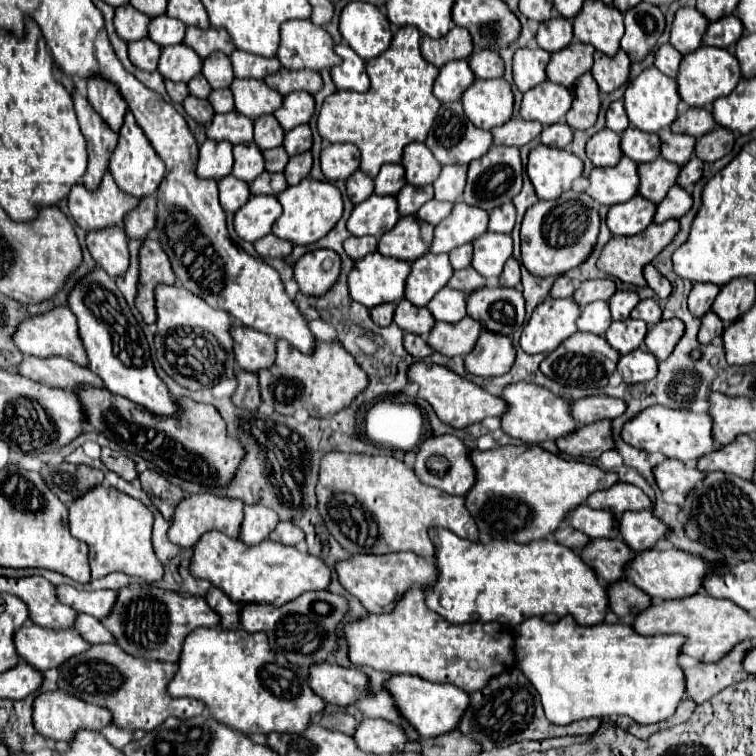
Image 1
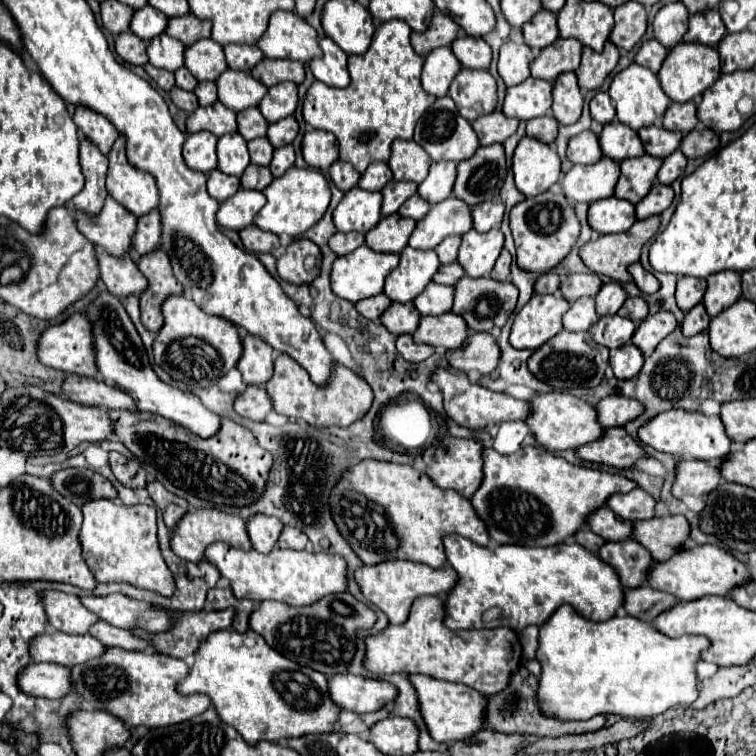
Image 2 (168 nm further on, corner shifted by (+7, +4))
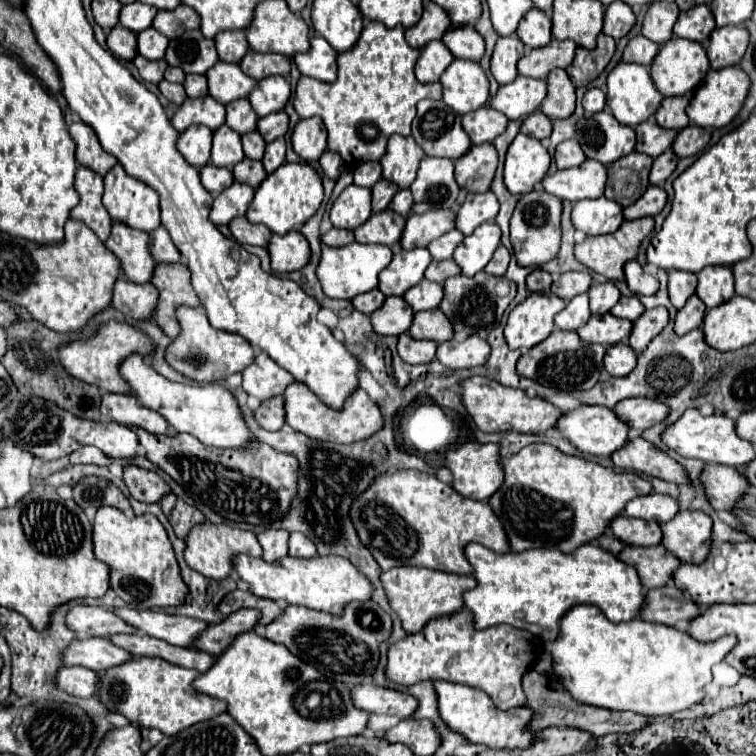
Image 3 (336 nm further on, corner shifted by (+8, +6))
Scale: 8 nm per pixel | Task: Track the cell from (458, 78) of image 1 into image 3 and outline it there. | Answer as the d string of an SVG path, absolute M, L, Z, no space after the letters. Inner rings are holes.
M429 41L421 49L421 57L415 65L415 77L419 83L435 83L441 79L441 73L451 65L453 57L441 41Z

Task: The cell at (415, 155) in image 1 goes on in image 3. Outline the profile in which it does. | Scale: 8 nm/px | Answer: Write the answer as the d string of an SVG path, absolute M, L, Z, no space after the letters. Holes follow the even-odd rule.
M393 135L389 137L387 153L381 157L383 177L405 189L415 181L415 173L423 157L425 153L421 153L421 147L413 141L413 137Z

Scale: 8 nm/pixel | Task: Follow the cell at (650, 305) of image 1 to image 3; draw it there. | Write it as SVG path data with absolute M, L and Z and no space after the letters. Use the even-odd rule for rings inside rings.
M635 295L633 297L621 297L619 303L611 309L611 313L615 317L625 317L629 321L635 321L643 311L645 311L645 307L641 305L641 301Z

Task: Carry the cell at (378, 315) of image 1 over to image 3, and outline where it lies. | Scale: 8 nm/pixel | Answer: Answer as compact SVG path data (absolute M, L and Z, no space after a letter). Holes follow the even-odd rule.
M373 289L369 293L363 293L363 295L357 295L353 297L353 307L365 315L371 315L373 311L377 311L385 301L385 295L379 291L379 289Z

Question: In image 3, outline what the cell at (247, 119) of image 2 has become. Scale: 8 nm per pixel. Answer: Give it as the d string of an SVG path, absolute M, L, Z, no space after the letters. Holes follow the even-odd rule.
M239 99L239 101L233 101L227 105L227 125L231 129L235 129L239 135L245 135L245 133L257 129L257 121L259 121L259 117L247 99Z

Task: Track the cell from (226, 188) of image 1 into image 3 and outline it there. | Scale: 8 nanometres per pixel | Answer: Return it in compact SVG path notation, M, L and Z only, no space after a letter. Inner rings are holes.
M207 163L207 165L199 171L199 175L201 175L203 187L205 187L209 193L213 193L213 195L225 191L225 189L227 189L229 185L233 185L233 181L235 181L231 169L221 169L221 167L215 167L215 165L211 165L211 163Z

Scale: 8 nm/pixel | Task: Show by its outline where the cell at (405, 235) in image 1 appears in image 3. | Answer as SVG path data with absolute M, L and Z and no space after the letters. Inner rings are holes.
M385 209L381 213L375 213L369 217L369 221L365 221L361 227L355 229L355 239L359 243L379 243L379 245L387 245L393 247L399 243L403 229L405 229L407 219L399 213L393 213L391 209Z

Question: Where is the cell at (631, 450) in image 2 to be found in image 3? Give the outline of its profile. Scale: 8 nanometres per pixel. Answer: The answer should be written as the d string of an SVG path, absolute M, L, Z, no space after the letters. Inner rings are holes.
M643 437L629 439L629 445L625 445L625 449L617 449L617 453L613 453L611 459L615 467L621 467L625 471L645 473L677 485L687 483L683 467L677 461L673 461L665 451L651 445Z

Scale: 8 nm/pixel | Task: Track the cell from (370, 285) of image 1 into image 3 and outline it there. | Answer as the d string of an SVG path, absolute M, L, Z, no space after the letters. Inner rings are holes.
M351 243L339 249L323 247L323 257L317 267L317 277L323 285L323 291L327 297L333 299L353 299L355 295L367 293L377 289L379 285L379 273L391 263L393 251L387 245L363 245L363 243Z

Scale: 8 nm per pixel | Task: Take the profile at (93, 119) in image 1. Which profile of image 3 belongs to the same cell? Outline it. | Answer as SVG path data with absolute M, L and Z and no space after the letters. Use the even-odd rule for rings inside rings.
M79 165L75 189L79 191L81 201L71 209L71 217L83 221L101 241L109 237L111 217L105 213L105 205L101 203L103 197L103 177L93 173L93 169Z

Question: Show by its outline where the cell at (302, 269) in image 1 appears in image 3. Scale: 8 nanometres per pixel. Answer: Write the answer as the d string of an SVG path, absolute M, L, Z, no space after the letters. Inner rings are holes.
M289 231L285 235L273 235L269 243L271 269L275 273L291 273L303 269L309 263L309 243L299 231Z

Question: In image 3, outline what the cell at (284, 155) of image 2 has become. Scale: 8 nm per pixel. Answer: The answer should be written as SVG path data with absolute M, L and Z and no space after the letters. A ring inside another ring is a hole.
M275 139L273 143L267 145L265 155L263 155L263 167L267 173L273 173L277 167L285 163L285 139Z

